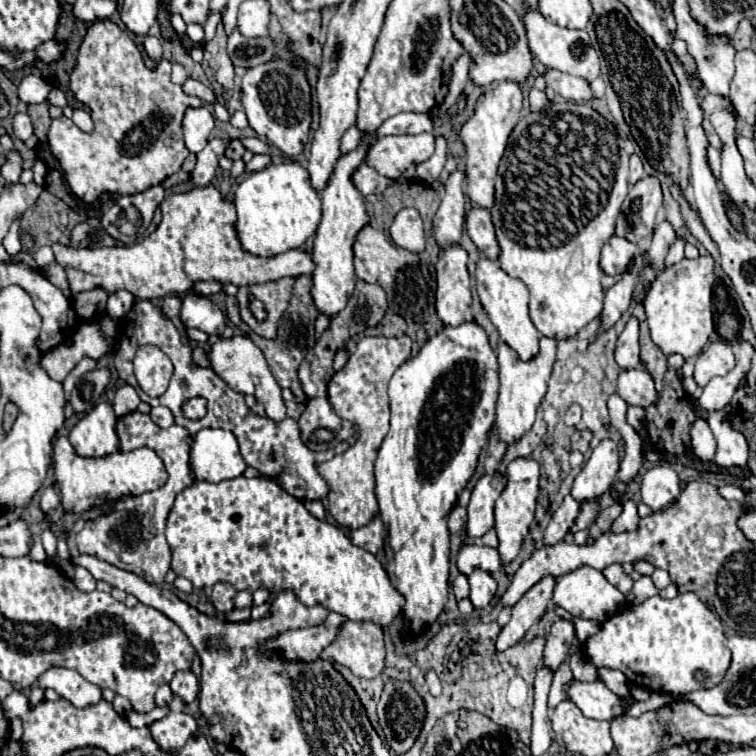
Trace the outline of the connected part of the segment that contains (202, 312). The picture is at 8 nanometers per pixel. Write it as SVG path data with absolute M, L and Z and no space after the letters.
M190 293L182 297L180 319L186 327L196 327L208 335L212 335L212 317L210 317L210 299Z

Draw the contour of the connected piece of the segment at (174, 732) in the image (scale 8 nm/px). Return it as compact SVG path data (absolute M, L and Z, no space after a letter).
M180 697L172 699L172 703L168 705L166 717L162 717L160 721L154 721L150 725L152 739L164 751L170 751L170 753L180 749L196 729L198 729L198 725L192 715L184 713L184 703L180 701Z

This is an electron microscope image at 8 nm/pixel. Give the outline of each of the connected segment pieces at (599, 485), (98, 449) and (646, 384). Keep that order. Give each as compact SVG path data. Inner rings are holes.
M602 439L582 467L580 475L574 479L572 497L576 497L576 501L586 501L604 495L618 473L618 465L618 443L612 439Z
M108 401L98 403L70 431L70 443L78 455L104 457L118 451L116 415Z
M642 367L620 371L618 395L628 405L640 405L646 409L648 405L652 405L656 401L656 389L654 389L652 375Z

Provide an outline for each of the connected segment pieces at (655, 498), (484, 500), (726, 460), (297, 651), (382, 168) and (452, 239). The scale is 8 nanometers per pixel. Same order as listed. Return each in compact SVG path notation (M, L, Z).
M652 467L642 477L642 501L660 511L680 495L680 479L672 467Z
M484 475L478 479L466 519L466 537L482 537L494 527L494 503L504 491L504 475Z
M730 407L708 413L708 425L718 443L714 463L720 467L746 467L748 465L748 443L744 435L730 425Z
M330 613L324 623L316 627L296 629L282 635L276 635L264 643L264 649L274 649L282 657L290 661L316 661L338 635L340 627L344 625L346 617L340 613Z
M430 133L420 135L392 135L376 139L366 149L364 163L374 167L388 179L398 179L408 171L408 165L422 163L434 153L434 137Z
M454 171L444 187L444 199L432 221L432 235L440 249L456 245L464 231L464 173Z

